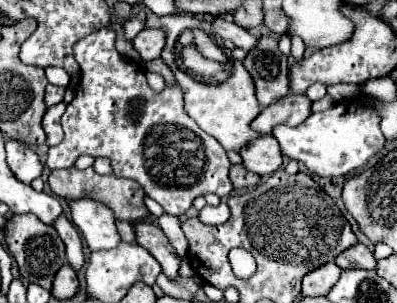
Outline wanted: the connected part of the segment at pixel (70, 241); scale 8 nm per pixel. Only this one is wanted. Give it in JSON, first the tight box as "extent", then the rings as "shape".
{"extent":[55,215,85,273],"shape":[[[61,215],[61,217],[55,221],[55,229],[57,229],[59,237],[63,239],[63,243],[65,243],[65,247],[67,247],[67,261],[69,261],[69,265],[79,273],[79,269],[81,269],[83,263],[85,263],[83,243],[81,243],[79,233],[77,233],[75,227],[65,219],[65,215]]]}

